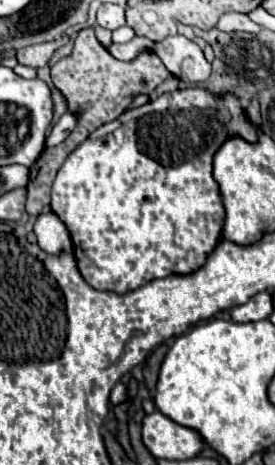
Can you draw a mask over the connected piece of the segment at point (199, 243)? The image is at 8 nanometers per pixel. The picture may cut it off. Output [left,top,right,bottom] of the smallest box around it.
[51,89,255,293]

